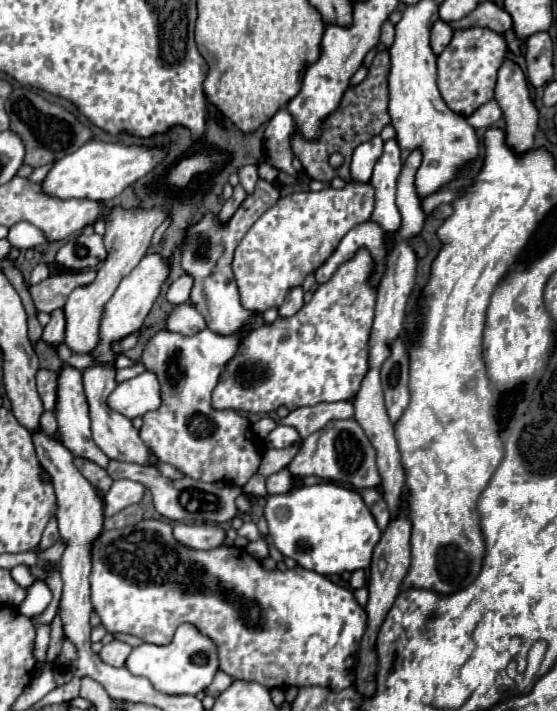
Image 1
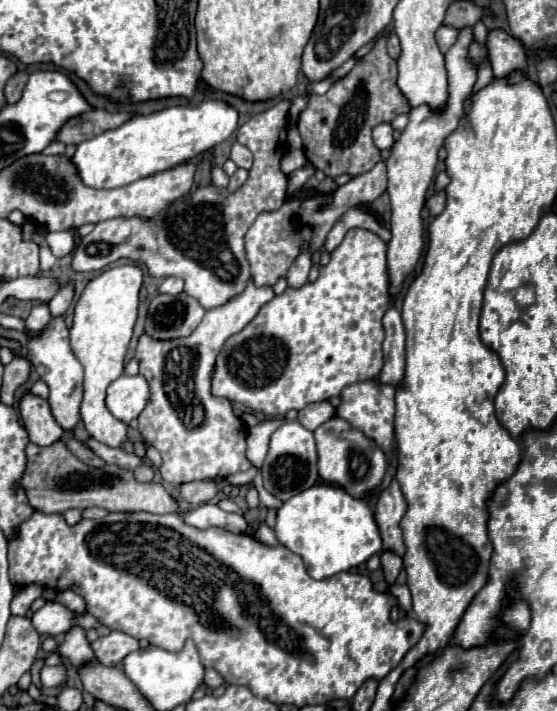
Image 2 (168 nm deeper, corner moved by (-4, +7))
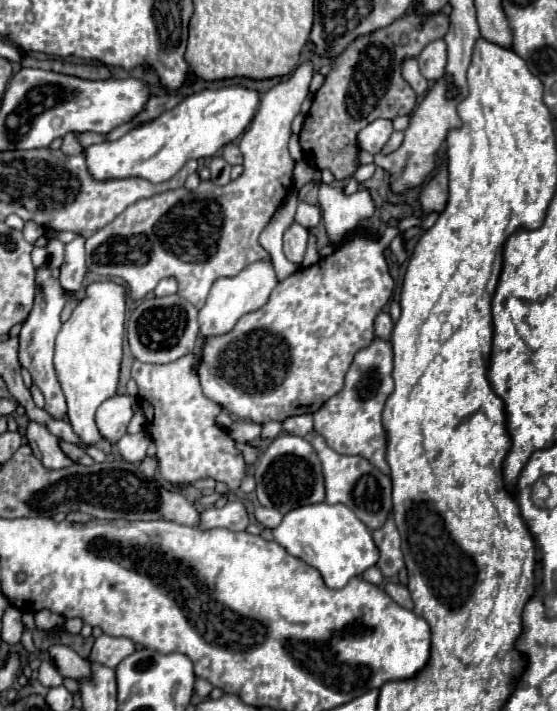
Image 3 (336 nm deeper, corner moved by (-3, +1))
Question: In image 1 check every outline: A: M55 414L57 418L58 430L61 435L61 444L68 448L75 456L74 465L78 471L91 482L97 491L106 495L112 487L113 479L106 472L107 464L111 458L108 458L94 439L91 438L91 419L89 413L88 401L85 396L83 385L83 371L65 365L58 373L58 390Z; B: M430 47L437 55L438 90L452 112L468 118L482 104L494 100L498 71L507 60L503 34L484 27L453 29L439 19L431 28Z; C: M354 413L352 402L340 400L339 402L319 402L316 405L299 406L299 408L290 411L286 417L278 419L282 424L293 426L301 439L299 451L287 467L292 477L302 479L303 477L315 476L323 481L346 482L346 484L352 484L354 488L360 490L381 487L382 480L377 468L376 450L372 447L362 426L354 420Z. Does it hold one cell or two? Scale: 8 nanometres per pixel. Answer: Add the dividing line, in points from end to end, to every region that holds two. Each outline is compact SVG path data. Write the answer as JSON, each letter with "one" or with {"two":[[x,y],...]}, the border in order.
{"A":{"two":[[75,457],[90,459],[105,469]]},"B":{"two":[[453,29],[451,38],[439,55]]},"C":{"two":[[353,417],[327,421],[301,441]]}}

